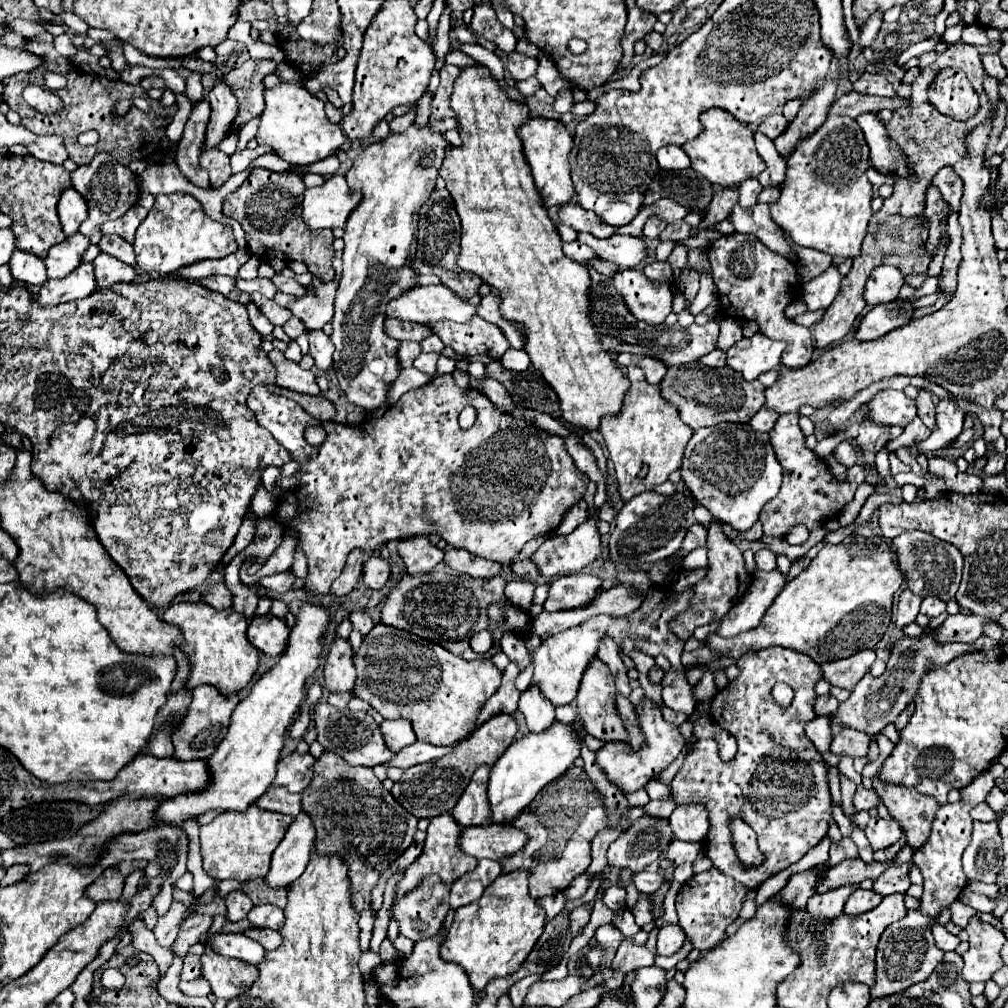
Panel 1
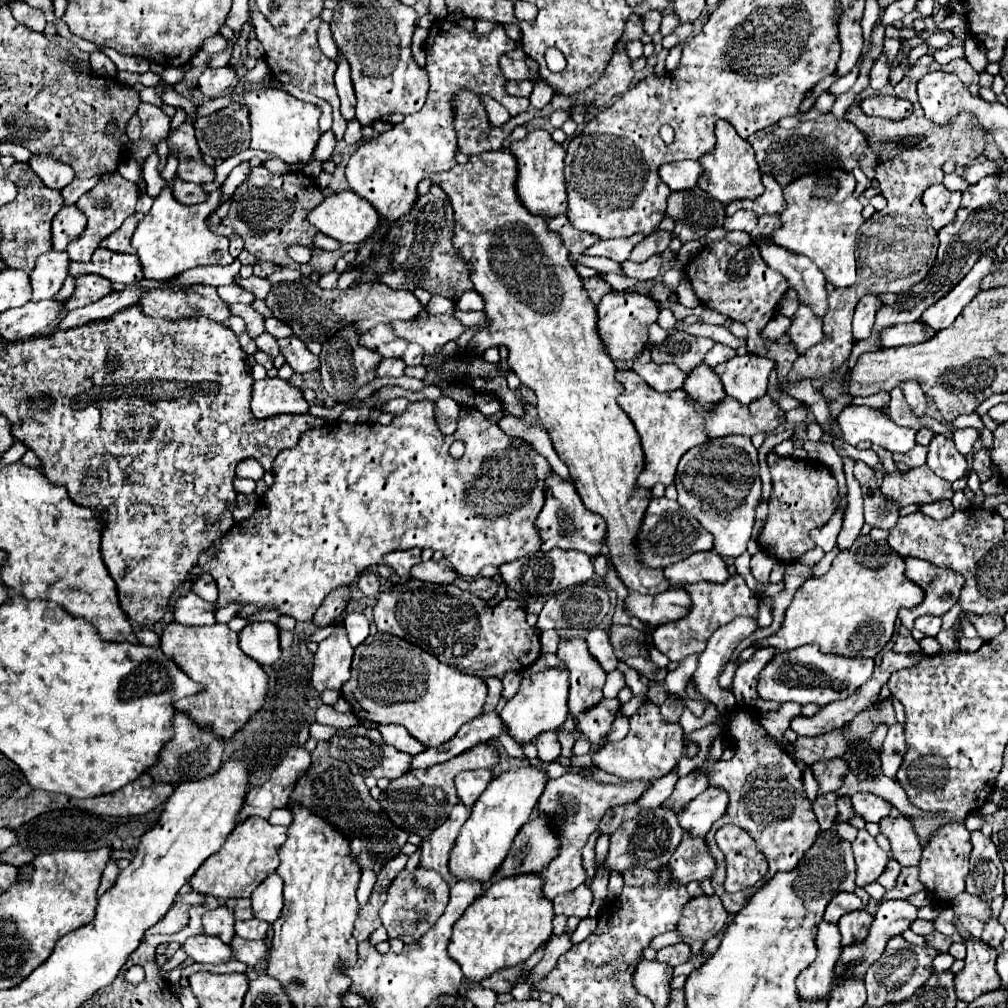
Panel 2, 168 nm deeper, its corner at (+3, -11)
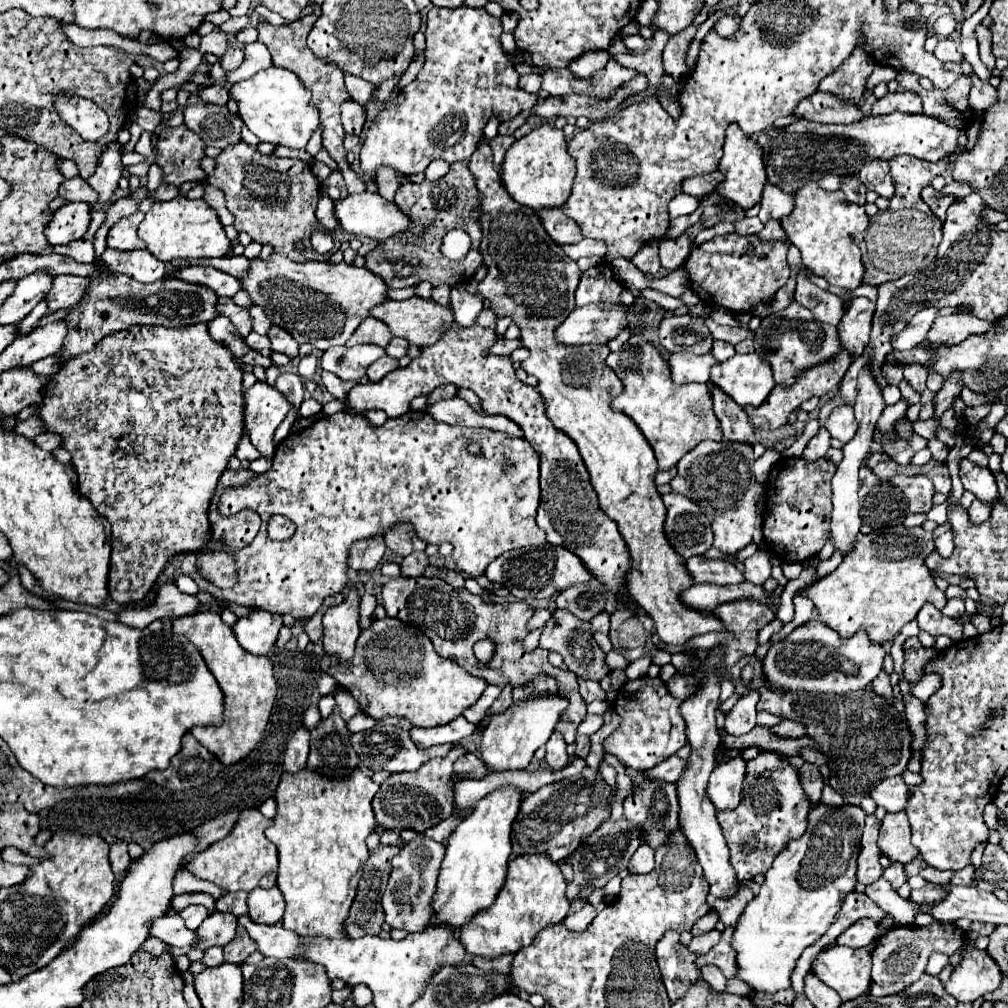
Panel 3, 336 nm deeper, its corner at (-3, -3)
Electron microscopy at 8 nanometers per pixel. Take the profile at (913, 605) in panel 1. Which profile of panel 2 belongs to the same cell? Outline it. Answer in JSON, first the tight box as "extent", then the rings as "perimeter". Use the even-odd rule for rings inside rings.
{"extent":[892,626,920,652],"perimeter":[[[900,626],[900,628],[898,628],[898,636],[896,636],[896,642],[894,642],[894,648],[892,648],[892,650],[896,650],[896,652],[916,652],[918,648],[920,648],[920,644],[912,638],[910,630],[908,630],[908,628],[904,628],[904,626]]]}

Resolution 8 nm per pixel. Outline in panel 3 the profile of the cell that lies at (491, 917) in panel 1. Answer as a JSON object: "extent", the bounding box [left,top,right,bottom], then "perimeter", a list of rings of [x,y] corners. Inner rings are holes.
{"extent":[460,854,568,958],"perimeter":[[[526,854],[510,860],[506,882],[500,888],[496,902],[486,912],[478,912],[468,926],[460,930],[460,942],[472,956],[496,958],[502,954],[516,954],[528,946],[534,936],[550,926],[558,924],[568,916],[568,900],[564,896],[566,878],[562,876],[556,862],[546,854]]]}

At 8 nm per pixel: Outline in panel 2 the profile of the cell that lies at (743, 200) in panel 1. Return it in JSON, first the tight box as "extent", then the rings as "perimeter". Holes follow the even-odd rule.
{"extent":[724,210,758,232],"perimeter":[[[738,210],[734,216],[724,220],[724,228],[726,230],[744,230],[744,232],[752,232],[752,228],[756,226],[758,218],[756,212],[752,210]]]}

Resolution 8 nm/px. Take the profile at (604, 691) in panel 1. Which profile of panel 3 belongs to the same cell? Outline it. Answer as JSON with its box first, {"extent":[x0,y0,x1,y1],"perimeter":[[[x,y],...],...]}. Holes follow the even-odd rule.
{"extent":[540,610,610,680],"perimeter":[[[552,610],[550,620],[542,628],[542,638],[540,638],[540,648],[558,652],[564,658],[564,664],[568,666],[570,672],[574,672],[578,678],[592,678],[592,680],[602,680],[610,668],[604,664],[604,652],[594,644],[594,638],[590,636],[590,622],[578,620],[574,614],[566,610]]]}

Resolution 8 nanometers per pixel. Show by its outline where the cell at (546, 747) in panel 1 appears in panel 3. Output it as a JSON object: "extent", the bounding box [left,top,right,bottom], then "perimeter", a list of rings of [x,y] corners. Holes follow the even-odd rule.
{"extent":[430,786,524,930],"perimeter":[[[512,786],[500,788],[498,792],[484,796],[476,804],[474,812],[468,818],[464,818],[452,832],[446,844],[446,856],[440,868],[436,894],[432,900],[434,920],[430,920],[430,926],[444,924],[460,930],[472,920],[474,914],[494,904],[496,894],[504,884],[506,866],[512,850],[510,830],[522,798],[524,796]]]}

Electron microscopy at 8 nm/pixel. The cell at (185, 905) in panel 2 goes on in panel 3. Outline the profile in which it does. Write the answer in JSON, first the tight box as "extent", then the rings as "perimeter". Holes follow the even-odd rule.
{"extent":[180,906,208,930],"perimeter":[[[186,906],[186,908],[180,912],[180,916],[184,918],[186,928],[196,930],[196,928],[202,924],[202,920],[208,916],[208,910],[206,910],[204,906]]]}

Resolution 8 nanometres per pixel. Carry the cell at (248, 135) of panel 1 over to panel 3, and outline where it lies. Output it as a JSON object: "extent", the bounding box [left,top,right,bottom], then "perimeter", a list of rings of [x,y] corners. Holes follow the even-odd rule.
{"extent":[138,196,230,262],"perimeter":[[[184,196],[170,202],[156,202],[142,220],[138,238],[144,240],[148,252],[162,262],[170,262],[174,258],[218,258],[226,256],[230,248],[230,240],[224,234],[216,210],[204,200],[188,200]]]}

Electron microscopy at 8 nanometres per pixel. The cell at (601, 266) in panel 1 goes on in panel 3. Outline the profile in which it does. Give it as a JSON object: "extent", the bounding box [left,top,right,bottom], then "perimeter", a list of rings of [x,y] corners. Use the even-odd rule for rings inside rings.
{"extent":[576,264,624,304],"perimeter":[[[596,264],[582,272],[580,284],[576,288],[576,304],[592,304],[592,302],[604,302],[604,304],[618,304],[620,292],[624,286],[618,282],[614,270],[610,264]]]}

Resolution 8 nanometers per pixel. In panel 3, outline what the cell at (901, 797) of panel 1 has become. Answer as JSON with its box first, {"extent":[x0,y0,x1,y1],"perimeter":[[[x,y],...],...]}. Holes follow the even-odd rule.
{"extent":[878,812,918,864],"perimeter":[[[906,812],[886,814],[878,838],[878,848],[882,856],[888,856],[892,862],[908,864],[918,854],[918,848],[914,848],[910,842],[910,834],[912,828],[908,824]]]}

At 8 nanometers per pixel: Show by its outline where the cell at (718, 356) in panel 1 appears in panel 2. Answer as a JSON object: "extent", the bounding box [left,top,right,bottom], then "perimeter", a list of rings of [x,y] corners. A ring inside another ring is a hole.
{"extent":[684,364,726,408],"perimeter":[[[700,364],[700,368],[694,368],[688,374],[684,388],[688,390],[688,394],[692,398],[700,400],[706,408],[710,408],[714,402],[724,400],[724,396],[726,396],[720,376],[708,364]]]}

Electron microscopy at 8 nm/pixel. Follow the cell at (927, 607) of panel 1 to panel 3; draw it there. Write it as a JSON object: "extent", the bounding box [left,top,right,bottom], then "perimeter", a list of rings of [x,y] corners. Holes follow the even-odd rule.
{"extent":[916,604,962,642],"perimeter":[[[924,604],[916,616],[916,622],[920,626],[920,630],[926,630],[932,636],[940,636],[946,634],[952,642],[962,640],[962,624],[958,624],[956,620],[944,616],[942,612],[938,612],[932,604]]]}

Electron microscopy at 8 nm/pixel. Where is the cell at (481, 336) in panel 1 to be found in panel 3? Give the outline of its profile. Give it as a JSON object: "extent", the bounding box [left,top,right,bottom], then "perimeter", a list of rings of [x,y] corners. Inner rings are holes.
{"extent":[370,296,454,346],"perimeter":[[[412,296],[412,298],[402,300],[402,302],[388,300],[386,304],[378,304],[378,308],[370,310],[370,316],[382,320],[390,328],[390,334],[394,334],[398,338],[404,338],[408,344],[414,344],[414,346],[430,346],[430,344],[434,344],[436,340],[440,340],[444,330],[454,320],[450,308],[440,306],[434,300],[426,300],[426,298],[418,298],[418,296]]]}

